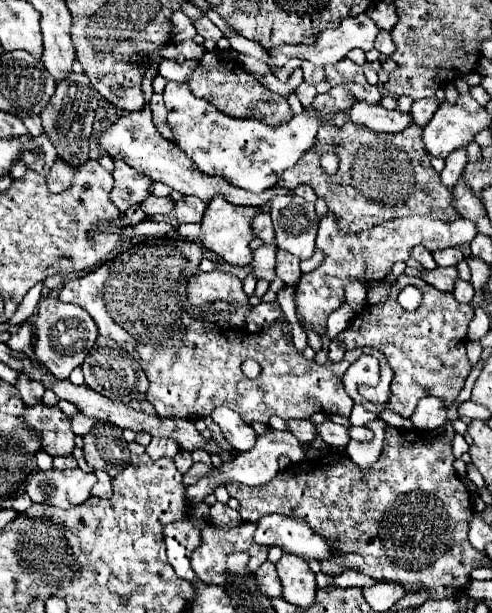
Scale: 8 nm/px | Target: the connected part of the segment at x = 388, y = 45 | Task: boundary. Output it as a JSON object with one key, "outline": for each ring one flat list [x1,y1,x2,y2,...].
{"outline":[[380,30,380,34,376,36,376,48,384,54,384,56,392,56,396,50,396,44,392,40,392,34,388,30]]}

